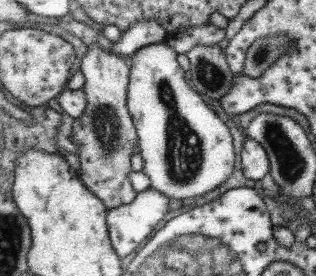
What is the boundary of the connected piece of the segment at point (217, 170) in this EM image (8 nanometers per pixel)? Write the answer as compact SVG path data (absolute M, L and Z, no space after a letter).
M151 41L148 45L140 48L130 58L133 61L131 64L131 82L129 83L127 93L127 106L135 120L135 126L139 134L139 153L143 158L143 173L149 178L151 184L149 188L158 190L166 196L170 196L176 200L186 200L190 197L198 197L207 194L211 194L212 191L224 186L232 178L235 173L237 162L237 151L234 149L234 141L232 141L232 133L228 129L228 125L216 115L210 105L206 104L206 101L200 97L200 92L197 92L194 87L191 86L191 81L186 80L184 77L185 69L179 62L179 53L171 46L168 41L157 42Z

